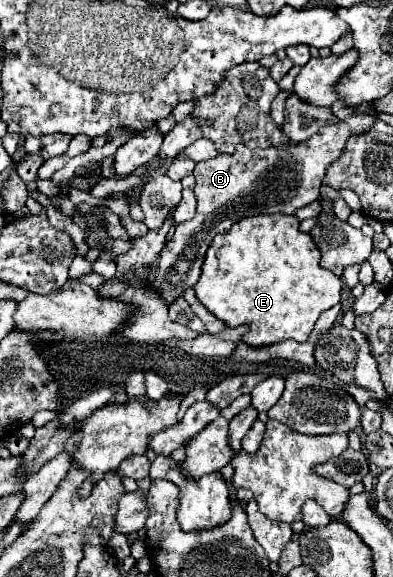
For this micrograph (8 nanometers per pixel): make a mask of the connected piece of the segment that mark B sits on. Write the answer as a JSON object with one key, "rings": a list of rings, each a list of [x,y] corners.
{"rings":[[[353,115],[339,121],[337,125],[323,127],[315,137],[303,141],[301,145],[291,145],[287,149],[249,149],[237,145],[235,153],[221,153],[215,159],[199,161],[193,177],[197,181],[197,213],[191,221],[179,223],[173,239],[167,241],[157,261],[147,267],[147,279],[141,279],[135,271],[129,271],[125,279],[107,279],[97,287],[101,297],[119,297],[129,287],[139,291],[153,291],[165,305],[171,305],[175,299],[183,297],[185,289],[193,287],[201,273],[201,263],[217,233],[227,231],[233,223],[243,217],[263,215],[263,213],[287,213],[293,215],[299,207],[305,207],[319,199],[319,187],[325,177],[327,165],[341,155],[345,141],[351,135],[367,131],[375,123],[373,115]]]}

